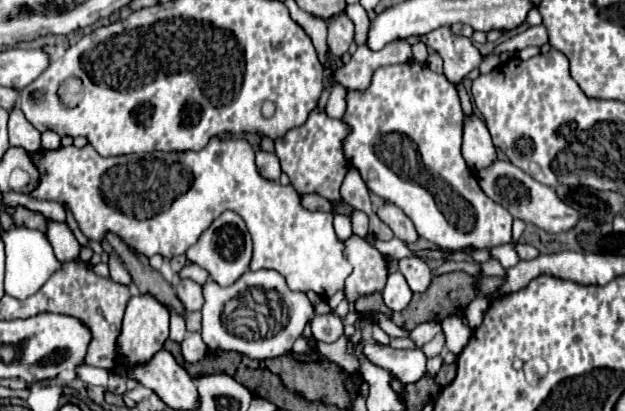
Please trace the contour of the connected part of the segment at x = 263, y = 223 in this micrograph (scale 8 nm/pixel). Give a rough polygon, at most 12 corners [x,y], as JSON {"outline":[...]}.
{"outline":[[246,139],[200,151],[28,153],[30,193],[172,259],[226,209],[252,271],[330,299],[352,267],[332,213],[260,177]]}

